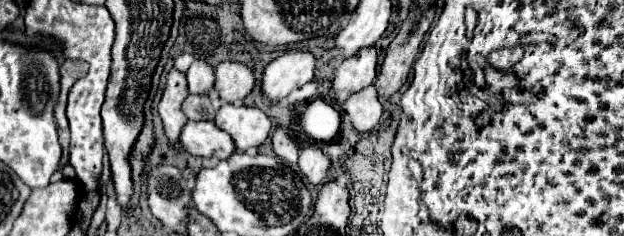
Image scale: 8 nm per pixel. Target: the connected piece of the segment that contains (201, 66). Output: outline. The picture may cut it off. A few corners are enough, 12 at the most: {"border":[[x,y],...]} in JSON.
{"border":[[198,58],[188,68],[186,80],[192,94],[208,92],[214,68]]}

